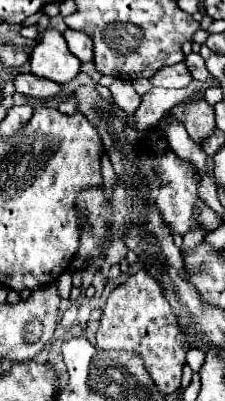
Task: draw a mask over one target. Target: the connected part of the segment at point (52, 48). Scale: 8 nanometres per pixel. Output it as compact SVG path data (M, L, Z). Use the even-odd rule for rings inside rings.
M48 28L40 36L38 44L32 50L30 64L32 64L32 74L44 76L56 84L66 84L74 80L76 74L80 72L80 60L68 50L62 32L54 28ZM46 72L54 72L54 74L46 74Z

